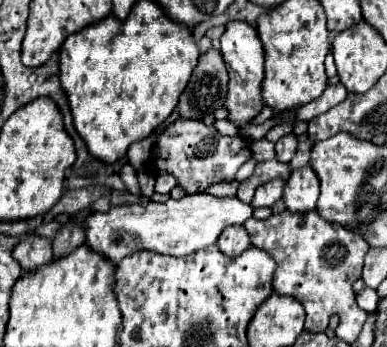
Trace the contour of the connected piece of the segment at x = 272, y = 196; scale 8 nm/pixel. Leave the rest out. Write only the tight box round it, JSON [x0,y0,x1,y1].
[252,179,286,209]

